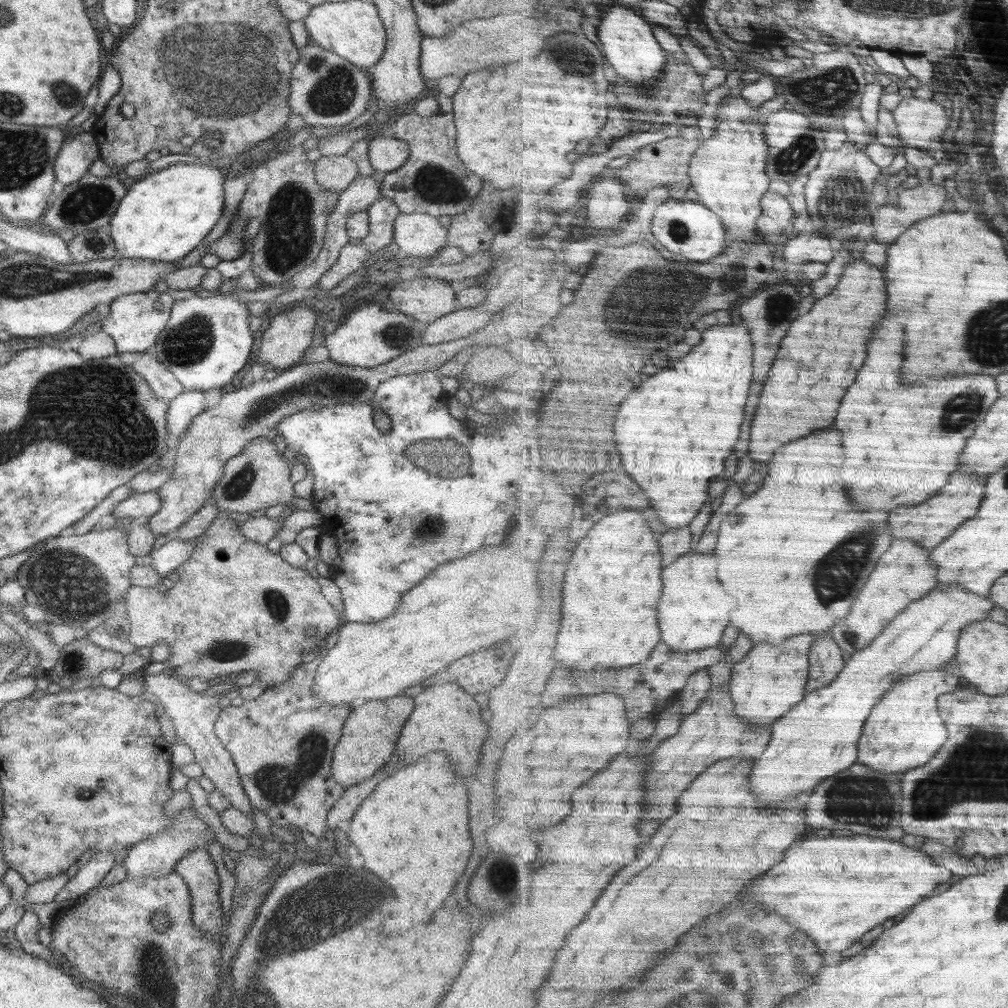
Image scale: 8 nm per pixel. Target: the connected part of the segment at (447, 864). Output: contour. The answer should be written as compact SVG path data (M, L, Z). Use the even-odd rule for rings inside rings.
M432 752L430 762L420 760L416 764L408 764L402 770L387 776L375 787L356 810L351 819L348 838L358 852L364 856L364 868L374 872L384 884L388 884L396 896L394 914L384 918L384 934L404 932L408 928L416 928L420 924L428 924L438 908L446 902L450 890L456 886L462 876L468 856L472 850L472 840L468 832L468 798L466 788L460 778L454 776L452 766L446 764L445 753Z

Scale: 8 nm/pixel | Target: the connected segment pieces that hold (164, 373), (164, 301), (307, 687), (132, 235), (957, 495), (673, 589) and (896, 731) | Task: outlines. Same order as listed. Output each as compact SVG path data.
M142 354L132 364L132 368L146 380L152 394L166 404L186 390L164 364L160 364L156 358L152 358L148 354Z
M151 290L118 296L110 303L110 313L102 330L113 339L117 352L145 352L156 346L159 335L168 324L174 302L168 293Z
M322 654L310 662L300 663L285 683L268 688L261 696L246 700L241 706L230 705L224 708L215 722L215 733L224 749L232 756L244 794L248 796L252 807L262 810L272 820L272 825L280 828L296 826L296 829L317 837L329 832L326 821L328 812L346 790L346 787L334 780L331 770L344 721L354 707L334 707L312 695L311 687L320 661Z
M174 164L167 169L154 171L144 180L128 186L126 195L111 219L111 233L116 250L124 259L148 260L152 263L176 263L184 259L212 232L223 215L225 198L224 181L228 171L204 164Z
M956 472L948 488L944 488L944 492L940 492L932 500L914 508L896 508L896 512L892 512L890 516L892 534L898 540L914 540L918 544L924 544L926 550L934 550L944 543L948 536L952 536L952 533L960 528L960 524L964 524L978 514L986 490L988 490L988 482L982 482L968 472Z
M685 554L664 570L664 596L660 600L660 628L663 643L682 652L696 652L721 645L724 630L730 626L730 614L738 600L728 596L718 580L718 558L714 554Z
M926 671L901 678L888 696L874 707L860 740L860 764L866 764L882 774L900 774L928 764L948 740L946 722L940 718L936 700L942 694L958 690L960 672Z

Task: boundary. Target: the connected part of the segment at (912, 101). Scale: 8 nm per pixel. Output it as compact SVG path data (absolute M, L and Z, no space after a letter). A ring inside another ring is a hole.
M904 97L893 112L900 130L900 137L910 147L929 150L939 148L944 132L950 126L950 116L942 104L935 100Z

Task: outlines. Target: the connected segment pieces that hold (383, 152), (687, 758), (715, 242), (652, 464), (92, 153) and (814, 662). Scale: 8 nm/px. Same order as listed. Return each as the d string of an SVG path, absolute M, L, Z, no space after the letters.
M376 137L369 142L368 150L372 167L383 173L400 168L410 156L408 143L394 137Z
M730 687L714 689L709 698L694 714L690 714L682 723L680 732L660 743L658 752L650 755L646 770L646 820L668 820L678 814L678 798L690 788L690 784L718 762L746 756L760 758L772 740L773 726L752 726L742 720L736 712Z
M672 198L672 202L666 201L656 212L656 220L653 224L653 234L656 238L672 252L678 252L682 256L688 256L685 260L700 260L707 263L706 260L714 260L722 252L726 252L726 244L731 244L728 238L728 232L724 228L724 222L712 212L708 206L700 204L700 201L680 202Z
M742 319L739 324L732 322L724 326L712 326L704 336L706 340L696 346L692 354L682 358L676 368L652 376L638 388L638 392L632 392L630 398L622 404L616 422L616 438L620 444L624 468L636 482L640 482L644 492L648 492L654 508L658 510L656 518L664 524L664 528L658 528L659 532L692 524L706 502L711 501L712 480L726 470L726 460L732 456L734 446L740 440L742 424L746 418L756 356L748 322Z
M92 132L79 134L71 142L64 143L56 160L54 160L54 174L56 175L57 184L65 186L79 182L80 178L89 172L92 163L100 157L98 143Z
M824 634L812 645L810 682L806 694L828 687L847 667L843 648L833 635Z

